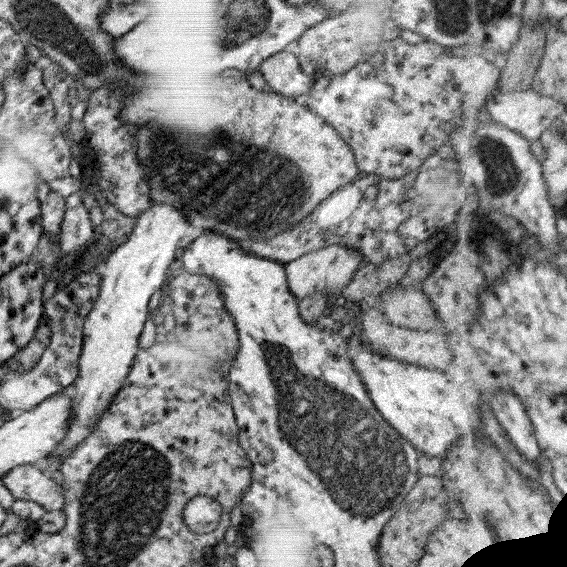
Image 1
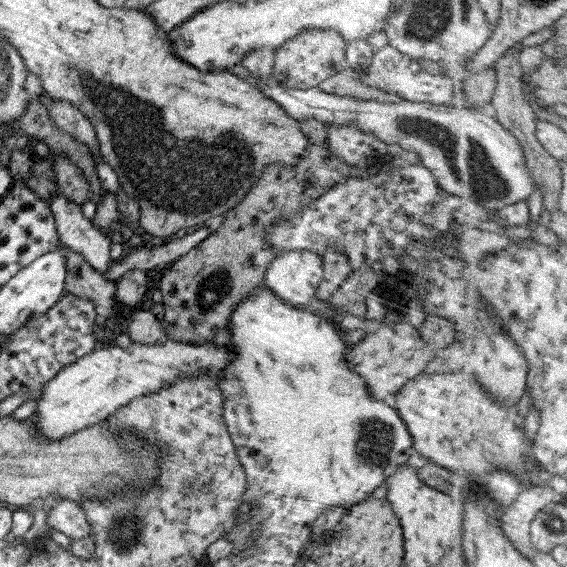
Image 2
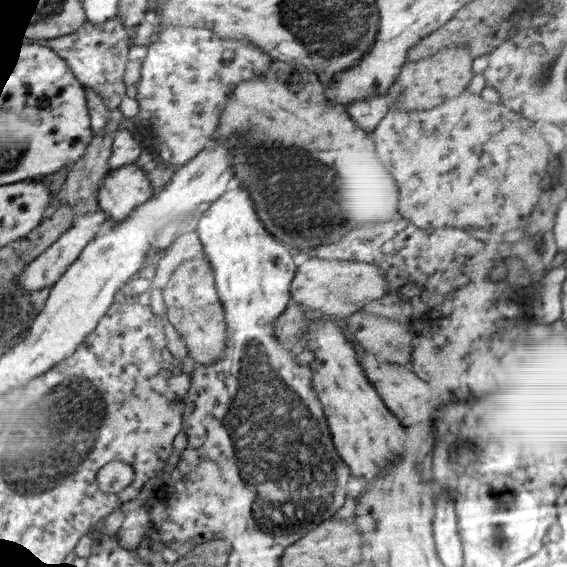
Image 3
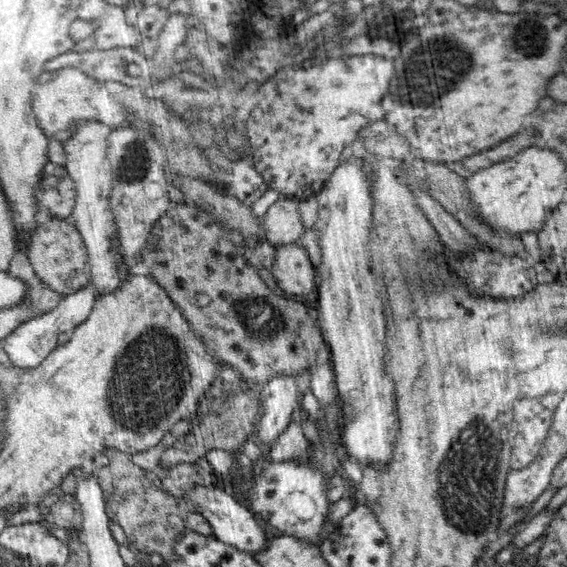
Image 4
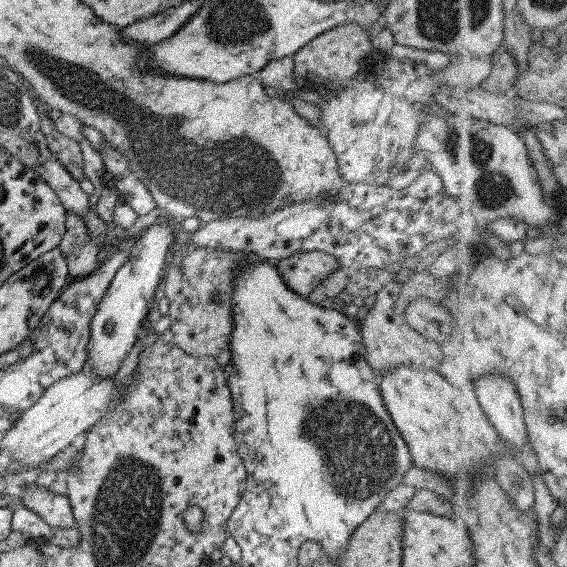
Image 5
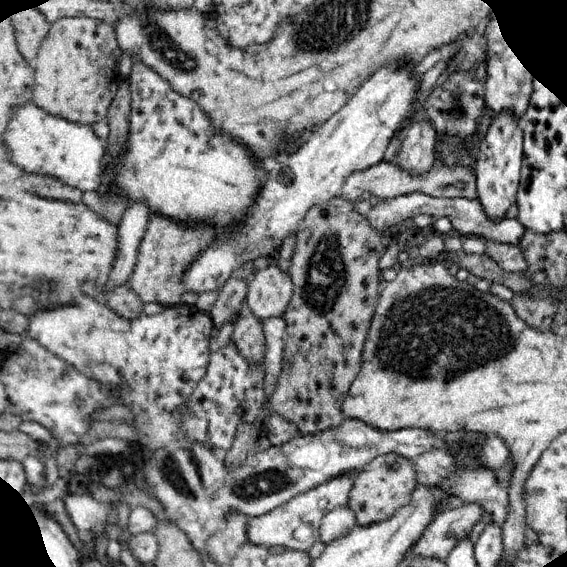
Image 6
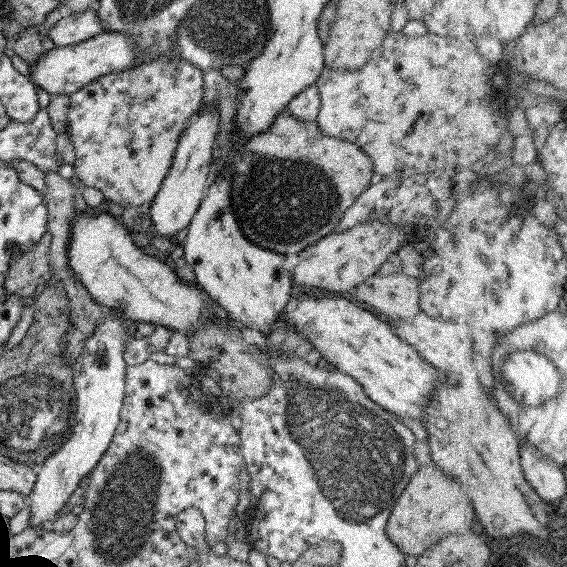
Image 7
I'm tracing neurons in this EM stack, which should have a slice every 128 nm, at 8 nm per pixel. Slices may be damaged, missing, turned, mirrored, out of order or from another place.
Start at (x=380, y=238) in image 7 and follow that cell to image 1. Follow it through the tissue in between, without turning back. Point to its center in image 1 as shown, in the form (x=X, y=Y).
(x=330, y=269)

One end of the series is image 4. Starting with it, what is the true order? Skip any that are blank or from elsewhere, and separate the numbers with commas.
4, 6, 2, 5, 1, 3, 7

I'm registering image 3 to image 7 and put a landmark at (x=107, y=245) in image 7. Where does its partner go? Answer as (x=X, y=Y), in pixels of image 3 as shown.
(x=133, y=183)

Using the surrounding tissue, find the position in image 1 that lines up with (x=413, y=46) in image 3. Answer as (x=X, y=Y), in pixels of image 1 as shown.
(x=319, y=8)

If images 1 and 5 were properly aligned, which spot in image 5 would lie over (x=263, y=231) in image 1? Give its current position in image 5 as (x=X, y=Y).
(x=260, y=220)

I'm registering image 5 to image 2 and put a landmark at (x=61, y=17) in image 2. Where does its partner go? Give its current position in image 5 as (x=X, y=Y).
(x=60, y=38)

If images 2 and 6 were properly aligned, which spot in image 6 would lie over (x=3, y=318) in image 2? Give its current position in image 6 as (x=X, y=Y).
(x=508, y=109)

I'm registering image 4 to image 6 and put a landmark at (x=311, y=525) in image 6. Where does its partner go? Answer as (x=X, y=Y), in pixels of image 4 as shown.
(x=76, y=170)

